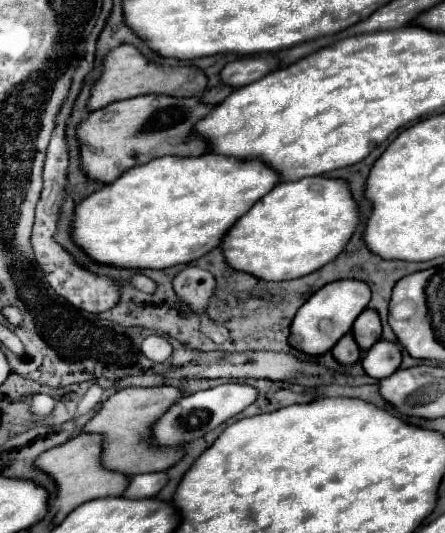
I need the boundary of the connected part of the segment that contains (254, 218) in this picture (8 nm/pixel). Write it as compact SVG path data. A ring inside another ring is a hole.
M301 178L297 182L281 182L269 194L265 194L243 218L227 232L223 238L223 254L231 268L245 270L261 280L293 280L307 276L321 266L333 262L341 250L349 244L349 238L355 234L361 222L359 206L351 194L347 180L339 178Z

